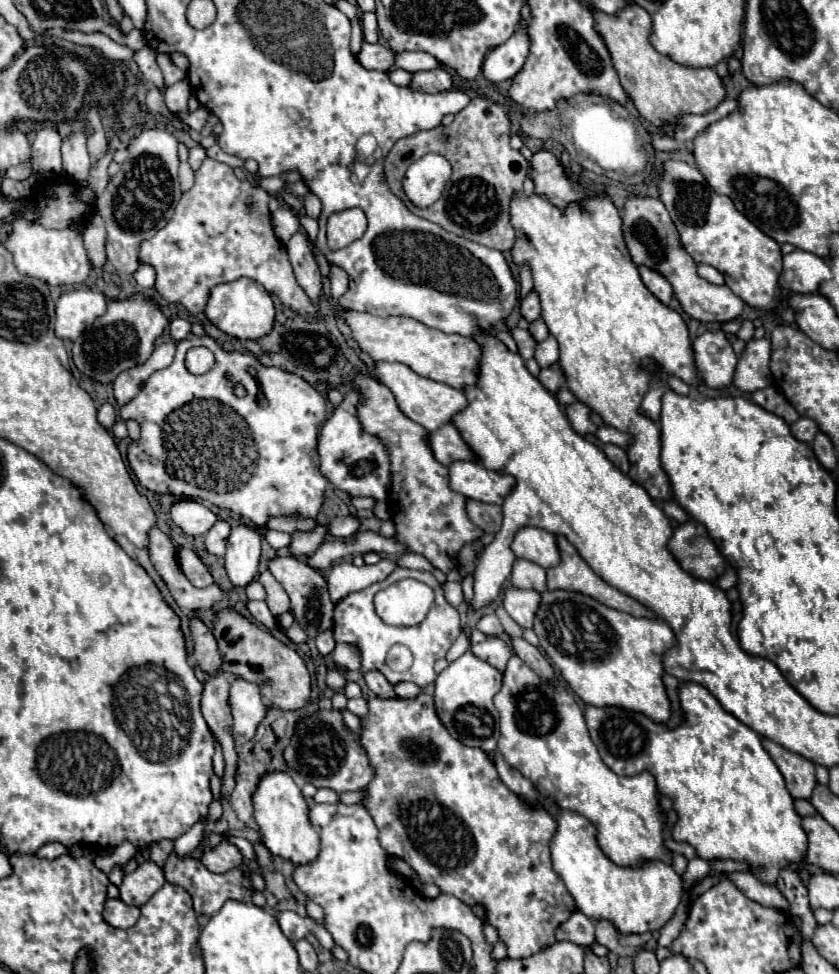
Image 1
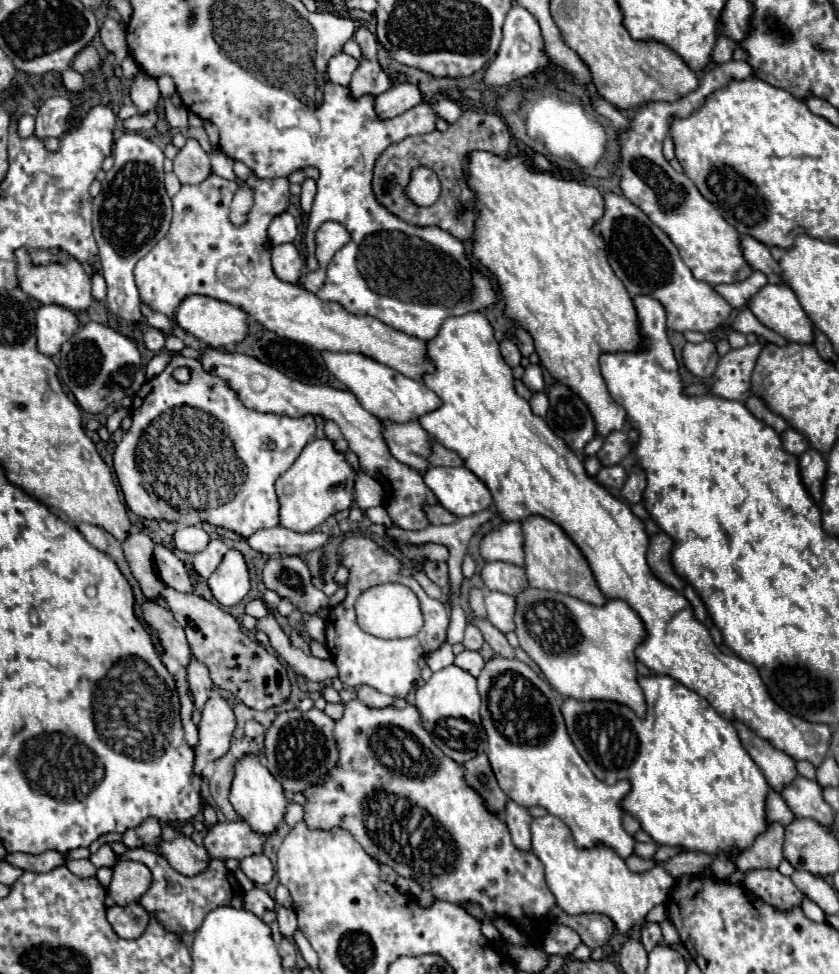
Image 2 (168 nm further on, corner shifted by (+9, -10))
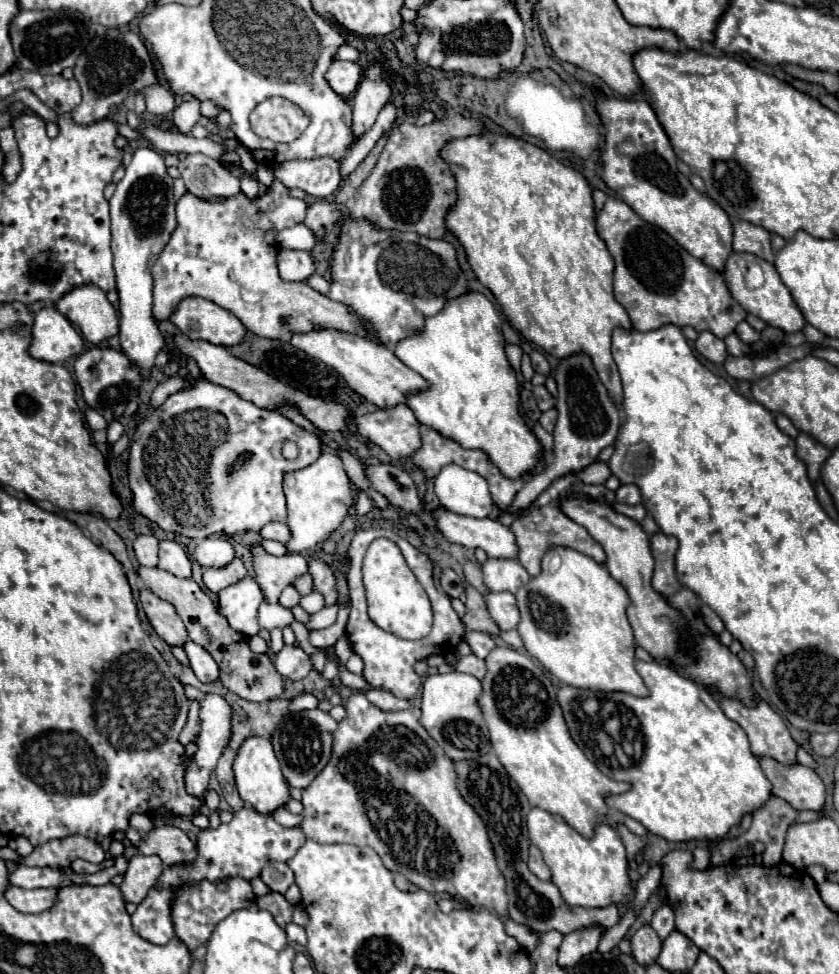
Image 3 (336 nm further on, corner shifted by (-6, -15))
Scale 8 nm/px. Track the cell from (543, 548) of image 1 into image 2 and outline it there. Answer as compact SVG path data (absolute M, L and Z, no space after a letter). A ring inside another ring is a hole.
M502 521L480 539L480 555L484 561L506 561L524 565L524 537L518 521Z

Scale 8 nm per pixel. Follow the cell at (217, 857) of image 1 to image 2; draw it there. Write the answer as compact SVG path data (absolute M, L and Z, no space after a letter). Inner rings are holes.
M182 833L172 841L160 839L156 851L182 875L198 875L210 863L210 857L204 847L196 845L190 837Z

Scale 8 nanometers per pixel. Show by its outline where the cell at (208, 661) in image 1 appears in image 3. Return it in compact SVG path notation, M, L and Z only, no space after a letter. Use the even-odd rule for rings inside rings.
M149 588L141 590L141 604L143 604L143 610L145 610L153 630L169 646L183 646L189 640L187 628L185 628L183 620L179 620L179 614L175 612L175 608L171 604L167 604L159 596L155 596Z

